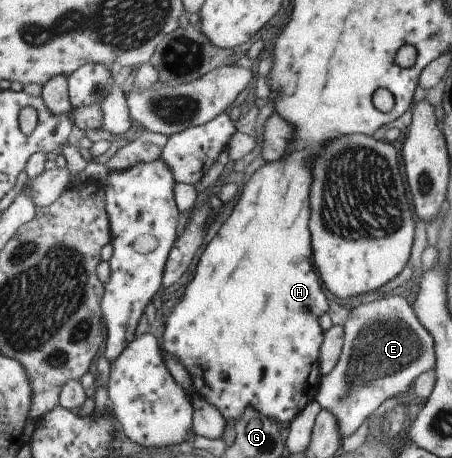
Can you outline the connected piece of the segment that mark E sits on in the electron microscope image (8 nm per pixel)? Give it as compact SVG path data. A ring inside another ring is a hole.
M389 296L360 304L351 310L344 327L341 358L329 374L322 374L316 394L324 410L336 416L343 437L355 434L379 402L407 392L421 373L435 370L433 339L403 297Z

